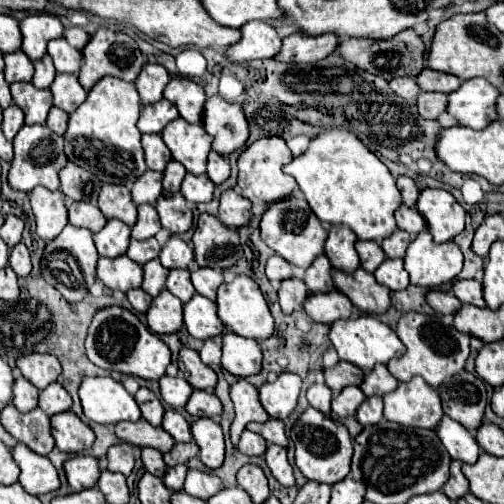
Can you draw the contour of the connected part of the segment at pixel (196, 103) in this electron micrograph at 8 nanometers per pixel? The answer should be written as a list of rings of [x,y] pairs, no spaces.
[[[172,77],[164,89],[164,97],[178,107],[180,117],[184,117],[188,123],[202,121],[206,93],[198,83],[184,77]]]

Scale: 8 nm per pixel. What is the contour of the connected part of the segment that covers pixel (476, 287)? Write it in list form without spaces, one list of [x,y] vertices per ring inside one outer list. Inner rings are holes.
[[[474,279],[456,281],[456,283],[454,283],[454,295],[456,295],[462,303],[472,303],[472,305],[476,305],[476,307],[486,307],[482,283],[478,283],[478,281],[474,281]]]

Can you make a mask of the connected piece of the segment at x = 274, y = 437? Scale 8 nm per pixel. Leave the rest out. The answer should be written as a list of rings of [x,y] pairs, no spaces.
[[[268,419],[266,423],[248,423],[246,425],[250,431],[260,433],[268,443],[288,447],[288,437],[284,431],[284,423],[280,419]]]

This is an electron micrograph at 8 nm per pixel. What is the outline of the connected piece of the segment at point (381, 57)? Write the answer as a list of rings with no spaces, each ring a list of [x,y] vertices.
[[[406,29],[392,39],[346,39],[338,47],[338,55],[362,71],[378,75],[386,81],[394,77],[414,77],[424,69],[424,43],[412,29]]]

